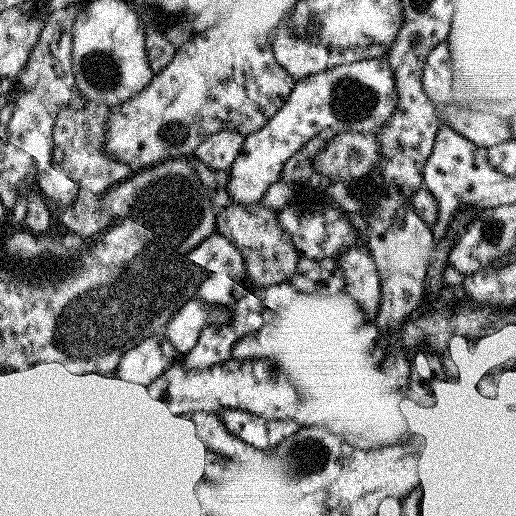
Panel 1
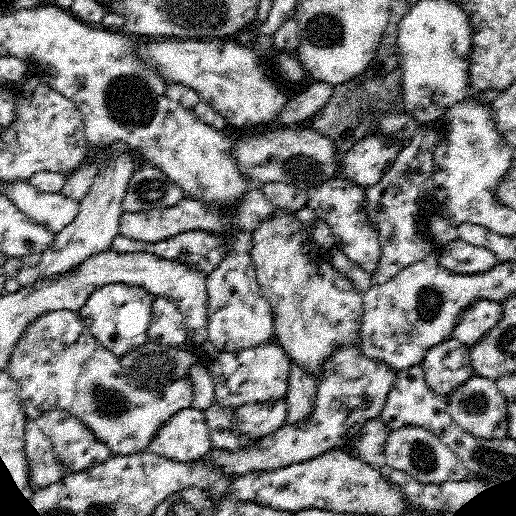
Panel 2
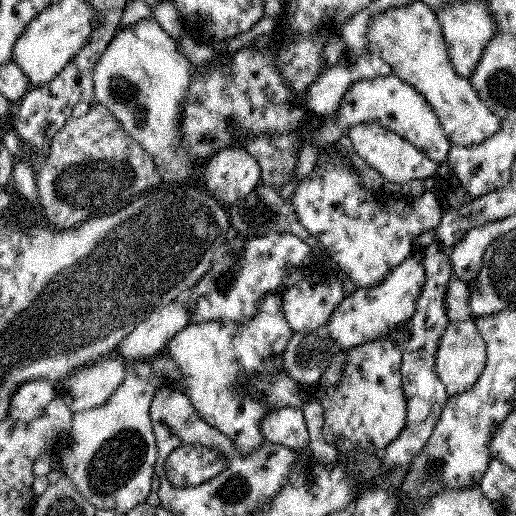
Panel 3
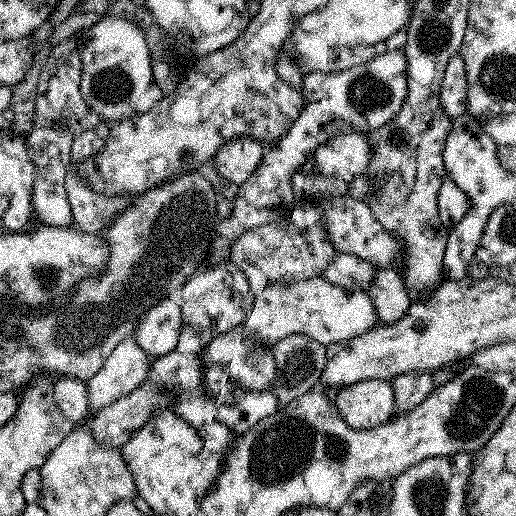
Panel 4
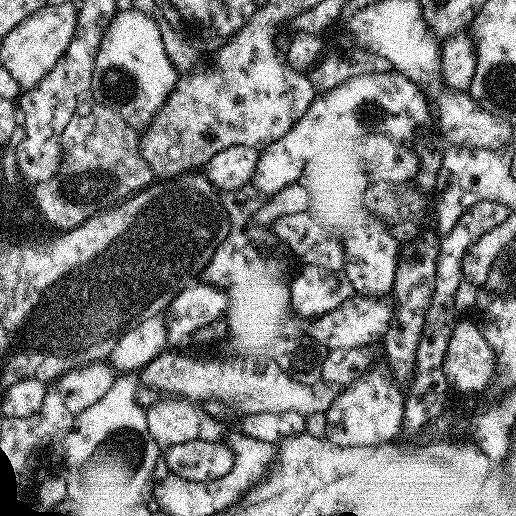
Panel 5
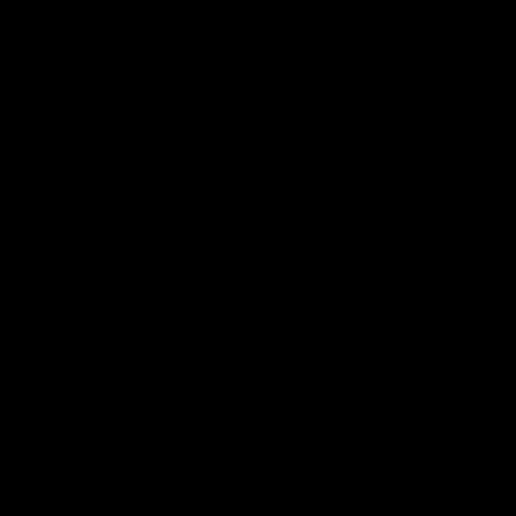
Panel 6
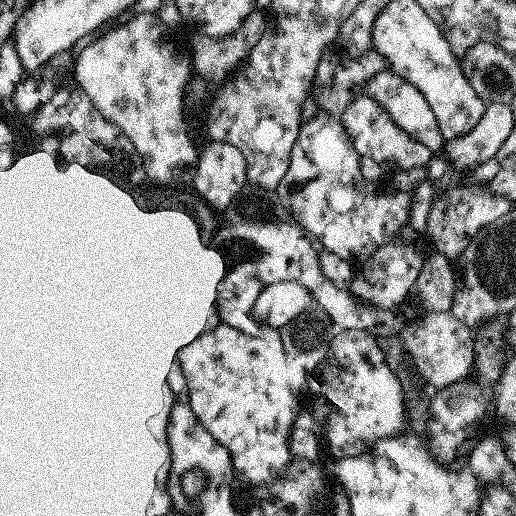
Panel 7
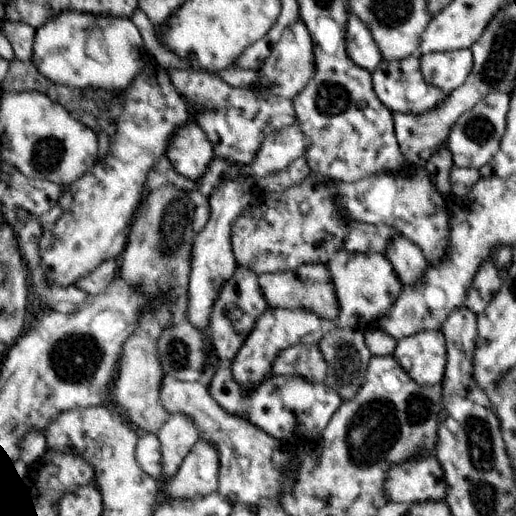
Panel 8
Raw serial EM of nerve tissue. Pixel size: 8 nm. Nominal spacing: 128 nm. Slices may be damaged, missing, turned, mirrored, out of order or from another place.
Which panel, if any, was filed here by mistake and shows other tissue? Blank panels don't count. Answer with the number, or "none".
none

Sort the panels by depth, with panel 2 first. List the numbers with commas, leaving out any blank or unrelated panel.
2, 8, 4, 1, 5, 3, 7

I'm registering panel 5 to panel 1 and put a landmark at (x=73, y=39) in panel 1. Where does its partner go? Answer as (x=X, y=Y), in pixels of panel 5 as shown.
(x=88, y=46)

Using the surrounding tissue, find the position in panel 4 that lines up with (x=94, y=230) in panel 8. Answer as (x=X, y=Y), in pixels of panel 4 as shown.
(x=121, y=173)

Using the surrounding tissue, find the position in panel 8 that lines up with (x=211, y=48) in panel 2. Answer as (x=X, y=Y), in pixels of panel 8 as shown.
(x=43, y=269)

